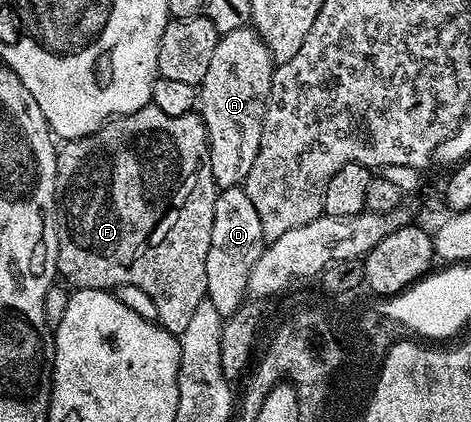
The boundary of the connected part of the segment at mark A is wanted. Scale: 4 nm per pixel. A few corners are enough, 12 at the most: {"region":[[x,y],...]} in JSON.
{"region":[[220,36],[197,89],[213,179],[242,186],[261,147],[271,53]]}

